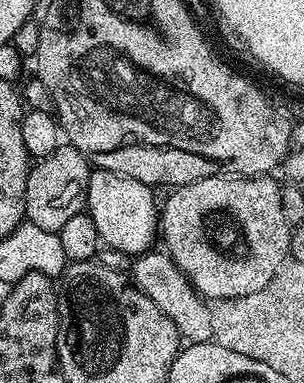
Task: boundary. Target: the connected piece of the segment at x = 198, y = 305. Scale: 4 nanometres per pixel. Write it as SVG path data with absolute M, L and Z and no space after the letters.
M152 249L136 256L132 263L134 263L132 282L177 325L180 336L190 343L210 342L212 337L210 304L196 291L170 255L164 250Z

